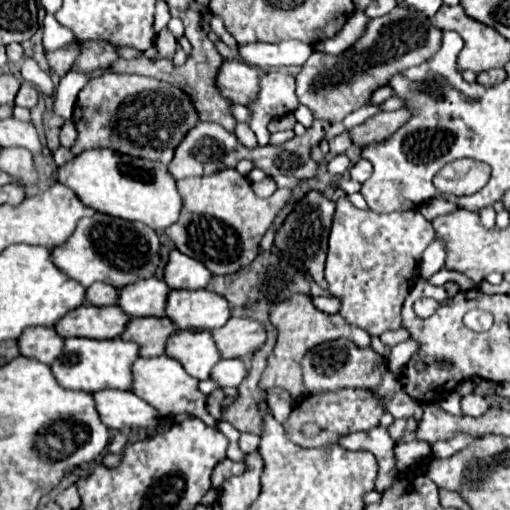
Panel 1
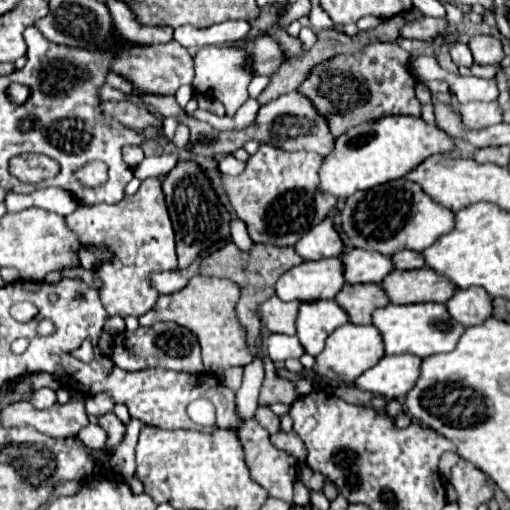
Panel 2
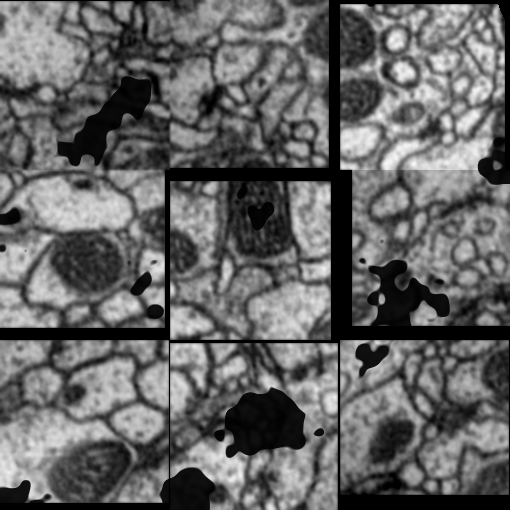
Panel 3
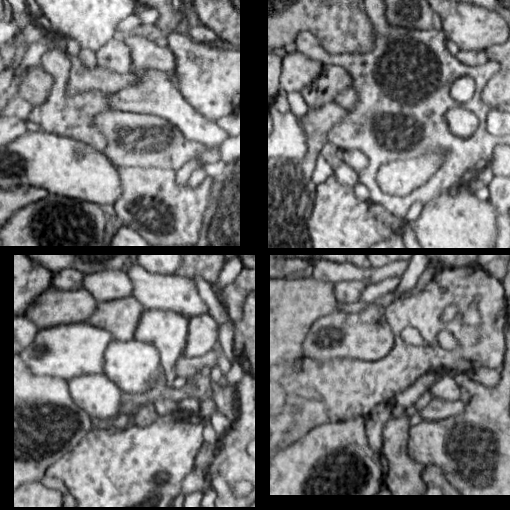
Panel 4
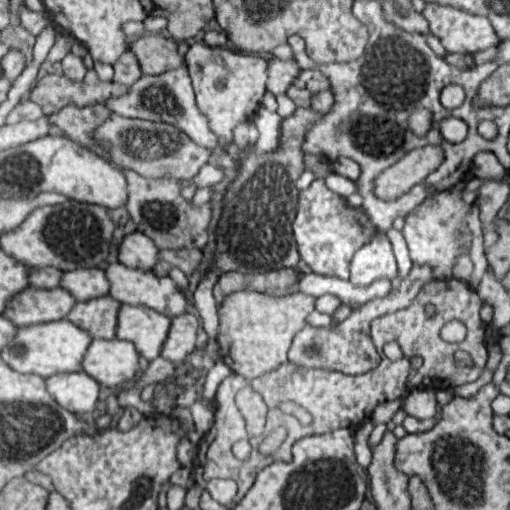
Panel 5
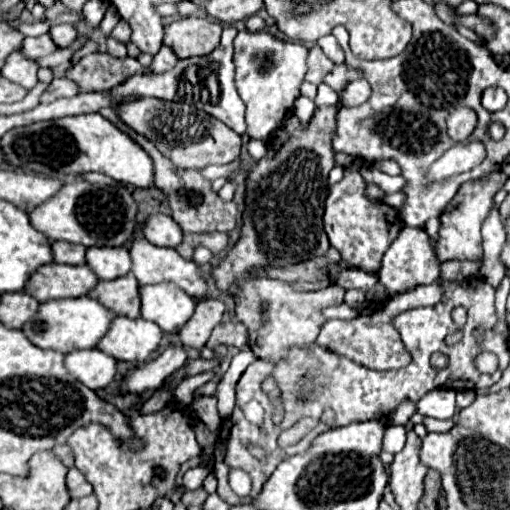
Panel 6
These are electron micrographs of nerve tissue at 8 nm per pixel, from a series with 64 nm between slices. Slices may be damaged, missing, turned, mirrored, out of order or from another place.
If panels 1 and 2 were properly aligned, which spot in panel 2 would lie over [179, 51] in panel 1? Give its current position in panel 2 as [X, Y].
[305, 23]

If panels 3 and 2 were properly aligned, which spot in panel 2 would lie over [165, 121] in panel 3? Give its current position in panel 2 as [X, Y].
[268, 92]

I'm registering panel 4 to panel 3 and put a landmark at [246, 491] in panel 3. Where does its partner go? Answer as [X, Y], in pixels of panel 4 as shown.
[189, 482]

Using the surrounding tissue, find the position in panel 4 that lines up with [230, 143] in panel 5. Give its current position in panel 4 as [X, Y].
[214, 137]

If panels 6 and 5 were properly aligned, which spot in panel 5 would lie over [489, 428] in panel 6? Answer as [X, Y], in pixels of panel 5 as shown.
[467, 427]

